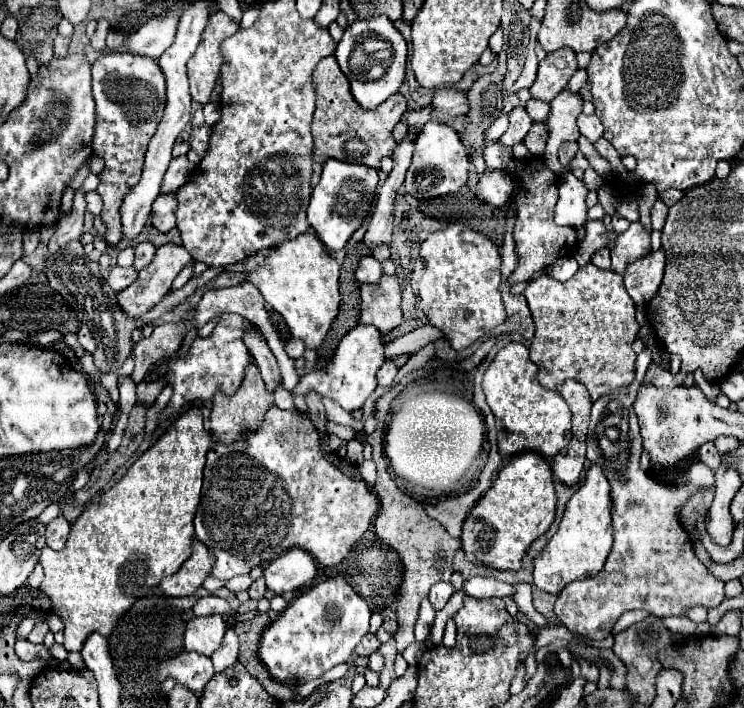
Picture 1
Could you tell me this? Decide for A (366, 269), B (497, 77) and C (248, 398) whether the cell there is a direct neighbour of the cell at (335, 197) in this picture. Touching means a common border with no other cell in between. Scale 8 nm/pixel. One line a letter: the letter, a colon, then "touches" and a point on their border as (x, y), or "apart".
A: apart
B: apart
C: apart

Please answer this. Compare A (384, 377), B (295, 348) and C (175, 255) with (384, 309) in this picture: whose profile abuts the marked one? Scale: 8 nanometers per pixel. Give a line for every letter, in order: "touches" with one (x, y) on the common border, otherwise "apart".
A: apart
B: apart
C: apart

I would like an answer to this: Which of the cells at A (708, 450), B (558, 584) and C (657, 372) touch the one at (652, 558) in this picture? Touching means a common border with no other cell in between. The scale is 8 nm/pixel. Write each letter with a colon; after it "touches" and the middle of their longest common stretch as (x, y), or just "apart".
A: touches (705, 464)
B: touches (611, 527)
C: touches (646, 369)

